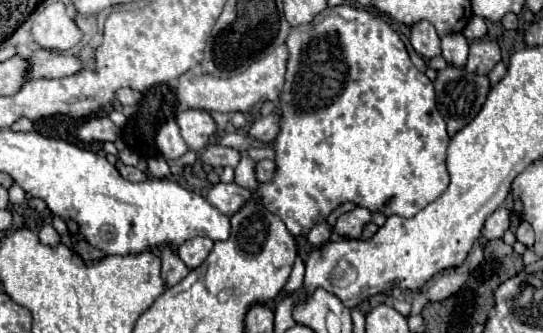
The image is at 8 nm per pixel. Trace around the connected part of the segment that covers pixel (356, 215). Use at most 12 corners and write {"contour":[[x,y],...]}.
{"contour":[[356,207],[336,219],[342,237],[360,237],[370,221],[366,207]]}

